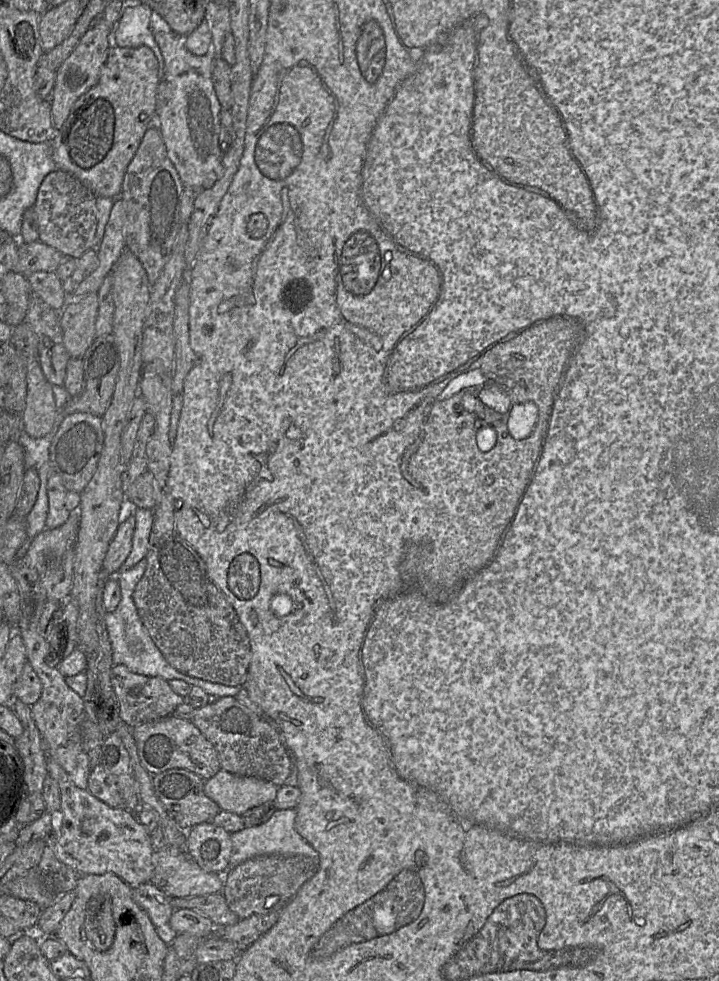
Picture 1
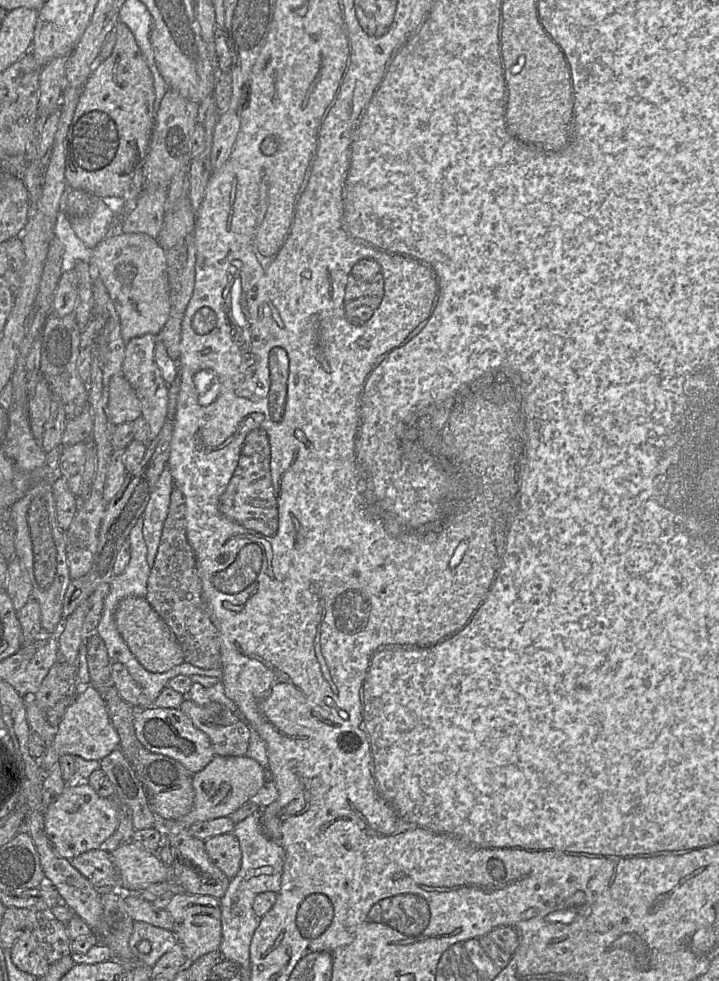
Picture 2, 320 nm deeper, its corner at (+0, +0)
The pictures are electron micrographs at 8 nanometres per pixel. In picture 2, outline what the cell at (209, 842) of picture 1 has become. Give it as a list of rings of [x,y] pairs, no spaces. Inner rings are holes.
[[[232,833],[213,836],[204,841],[205,850],[212,863],[229,879],[234,878],[242,862],[239,841]]]

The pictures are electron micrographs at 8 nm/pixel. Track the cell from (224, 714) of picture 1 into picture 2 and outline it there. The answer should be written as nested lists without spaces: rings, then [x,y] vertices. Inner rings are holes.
[[[185,697],[180,709],[207,735],[215,755],[246,756],[250,731],[227,707],[213,701],[207,706],[199,706]]]

